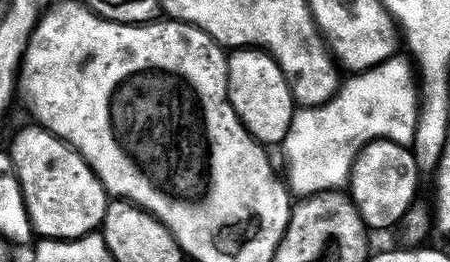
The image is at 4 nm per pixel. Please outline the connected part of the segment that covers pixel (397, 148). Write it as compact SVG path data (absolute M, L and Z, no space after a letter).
M374 141L358 154L350 171L348 193L360 211L367 230L401 226L406 212L416 203L420 170L413 152L395 141Z

